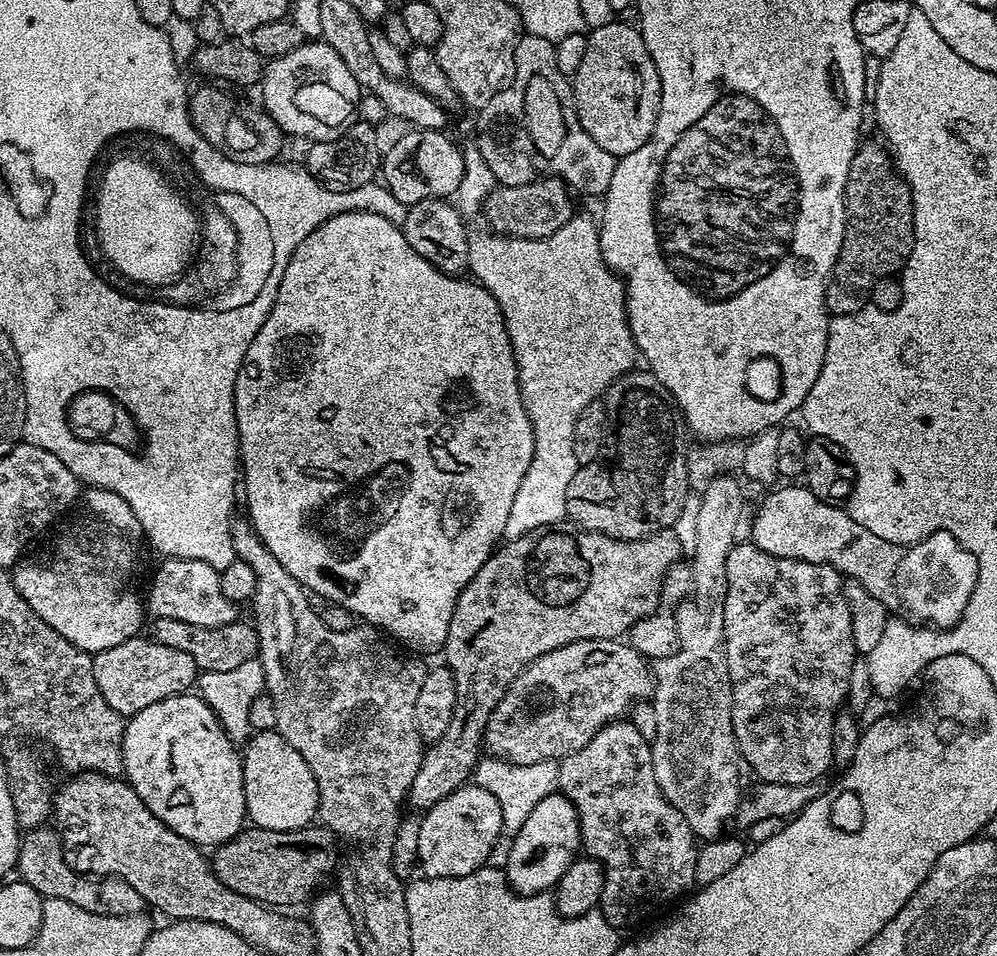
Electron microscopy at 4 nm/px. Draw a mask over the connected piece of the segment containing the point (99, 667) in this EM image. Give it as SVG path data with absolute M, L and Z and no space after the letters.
M151 638L118 642L118 646L110 646L110 650L95 653L92 669L102 698L125 718L138 714L138 710L146 710L146 706L154 706L154 702L162 702L162 698L185 695L191 689L188 687L191 684L193 687L198 680L198 669L190 654L162 646Z

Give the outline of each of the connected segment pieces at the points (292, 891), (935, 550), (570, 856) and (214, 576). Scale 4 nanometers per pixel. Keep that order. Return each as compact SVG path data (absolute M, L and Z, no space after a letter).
M309 826L298 830L266 830L245 827L225 844L215 845L210 863L218 882L246 898L269 906L311 901L319 880L335 873L337 837L329 828Z
M806 486L780 488L770 493L761 502L752 520L750 540L766 550L766 554L774 554L778 558L830 565L840 572L841 577L862 582L862 586L866 586L866 590L870 590L878 602L887 606L889 613L899 613L908 623L917 626L931 626L941 630L955 626L962 618L966 602L970 602L970 594L974 594L974 586L978 582L977 553L963 548L954 534L935 532L909 548L891 544L886 542L886 538L878 538L878 534L870 534L866 526L854 522L847 507L822 502Z
M563 794L542 798L542 802L534 806L530 818L522 822L522 830L518 830L511 839L508 865L503 865L502 868L510 887L521 896L533 896L555 889L562 874L566 874L566 870L573 860L577 859L582 848L576 807Z
M169 556L159 561L160 569L152 576L152 585L146 592L146 608L153 617L178 618L178 622L190 622L194 626L221 628L237 623L237 605L222 594L220 573L206 562L190 558Z

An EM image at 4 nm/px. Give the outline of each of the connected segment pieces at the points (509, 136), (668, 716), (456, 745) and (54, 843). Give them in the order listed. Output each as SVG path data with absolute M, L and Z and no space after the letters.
M521 35L514 50L514 78L477 116L474 143L497 185L522 186L541 174L551 174L577 193L600 198L608 191L617 157L602 150L578 122L572 85L558 70L553 41Z
M728 474L717 475L709 486L699 493L701 506L698 513L697 545L690 557L692 566L691 600L675 609L676 651L654 664L654 687L651 704L658 732L652 739L652 765L654 778L665 798L686 818L692 835L701 841L717 839L735 817L742 799L740 792L740 768L742 761L736 749L732 725L732 683L724 657L724 595L726 594L726 558L732 545L737 543L736 531L740 528L740 515L744 512L744 492L740 484Z
M553 526L551 528L539 528L530 530L530 534L522 534L522 538L501 543L492 557L480 567L478 574L460 592L460 597L456 603L454 614L450 618L450 630L446 634L446 642L442 649L444 655L443 663L452 672L452 677L456 683L456 701L454 702L454 718L450 718L450 726L446 726L446 734L442 738L431 741L425 747L422 766L418 766L418 774L414 774L414 782L408 791L407 803L413 804L419 810L427 810L435 806L446 794L452 794L454 790L469 783L473 779L472 771L476 768L476 763L482 756L482 745L484 742L484 731L486 722L490 722L490 714L494 714L494 706L502 702L509 684L518 678L518 674L530 662L534 662L542 654L550 650L558 650L570 642L579 640L615 640L631 633L633 626L640 620L646 620L653 612L657 611L662 604L662 593L664 590L664 575L668 573L671 564L677 563L681 559L681 552L678 544L678 537L673 527L663 528L661 532L654 533L653 536L647 536L644 540L616 540L613 536L607 536L601 532L587 532L585 528L579 526Z
M41 826L31 829L20 841L20 853L16 859L15 871L19 879L28 883L34 890L47 899L62 898L66 902L74 902L74 906L82 906L82 910L90 910L103 916L134 916L144 912L146 905L142 894L117 876L106 876L96 885L95 879L75 872L66 862L64 845L59 831L52 826Z

